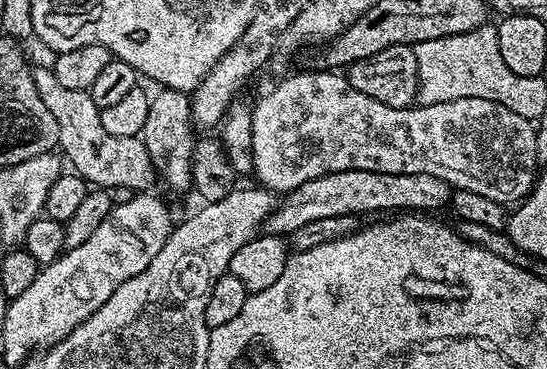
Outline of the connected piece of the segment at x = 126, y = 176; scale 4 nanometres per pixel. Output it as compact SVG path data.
M36 66L33 74L37 93L41 101L45 101L45 109L49 109L49 113L53 113L53 118L57 120L58 150L62 152L70 166L71 163L75 166L72 167L74 174L80 175L88 185L95 189L128 187L133 193L138 192L140 190L139 155L141 159L143 151L142 138L138 135L113 137L105 133L105 125L101 125L99 120L101 108L93 105L90 91L78 91L60 85L50 66Z

